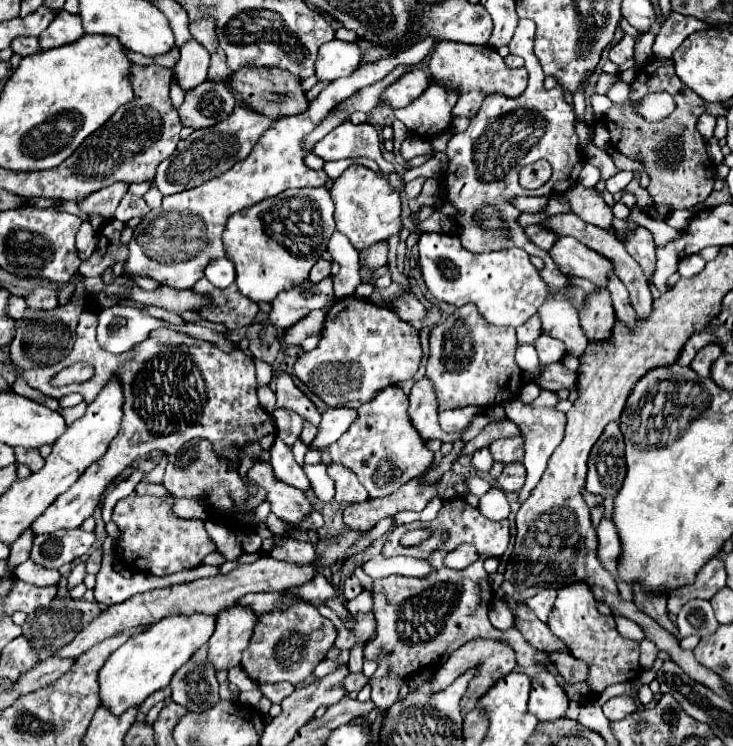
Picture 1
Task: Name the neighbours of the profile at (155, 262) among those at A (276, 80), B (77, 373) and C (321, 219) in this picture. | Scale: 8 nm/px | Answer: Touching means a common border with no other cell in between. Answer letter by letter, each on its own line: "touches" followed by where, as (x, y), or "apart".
A: touches (296, 112)
B: apart
C: touches (257, 203)

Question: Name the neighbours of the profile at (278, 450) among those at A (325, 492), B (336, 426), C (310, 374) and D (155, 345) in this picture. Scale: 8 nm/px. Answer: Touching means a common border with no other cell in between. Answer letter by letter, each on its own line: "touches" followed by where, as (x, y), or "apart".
A: touches (307, 477)
B: apart
C: apart
D: touches (269, 450)

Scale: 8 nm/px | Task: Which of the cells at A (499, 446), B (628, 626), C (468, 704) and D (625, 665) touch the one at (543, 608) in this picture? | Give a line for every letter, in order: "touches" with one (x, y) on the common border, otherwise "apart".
A: apart
B: apart
C: apart
D: touches (552, 606)

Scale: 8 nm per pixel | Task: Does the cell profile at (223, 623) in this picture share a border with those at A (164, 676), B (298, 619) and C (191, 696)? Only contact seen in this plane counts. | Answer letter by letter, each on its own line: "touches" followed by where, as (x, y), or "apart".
A: touches (213, 629)
B: touches (250, 640)
C: touches (209, 660)

